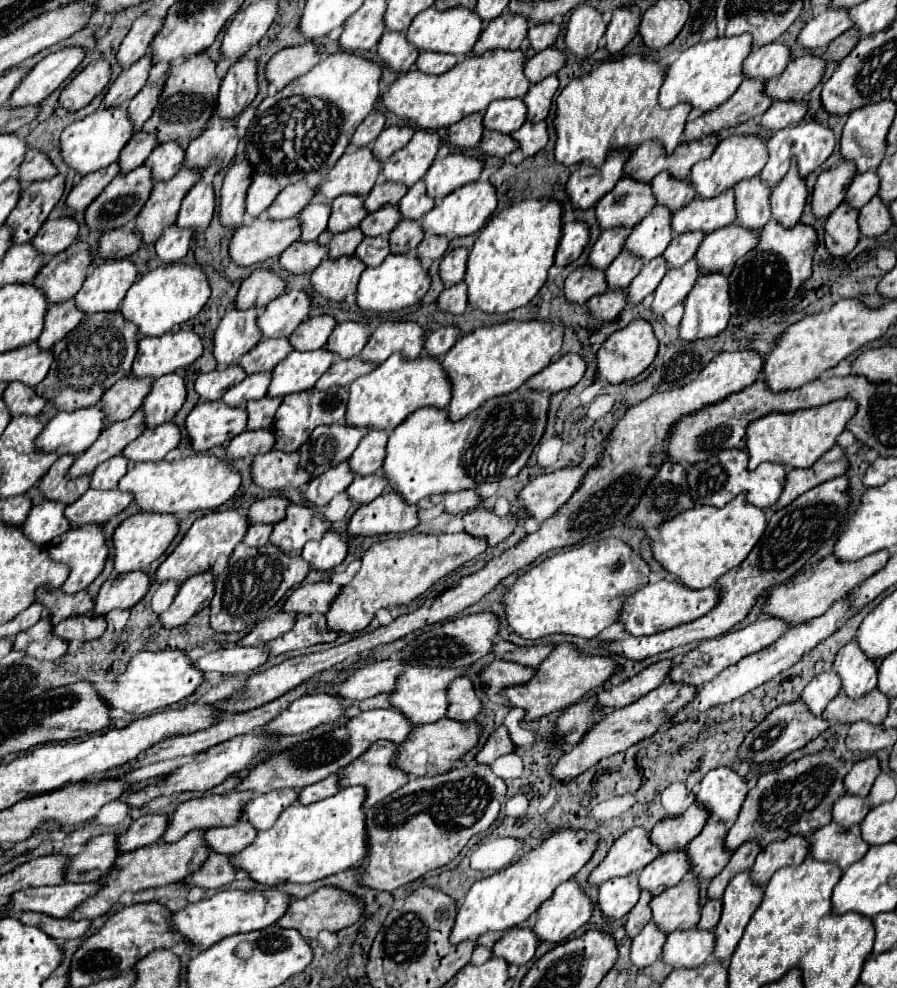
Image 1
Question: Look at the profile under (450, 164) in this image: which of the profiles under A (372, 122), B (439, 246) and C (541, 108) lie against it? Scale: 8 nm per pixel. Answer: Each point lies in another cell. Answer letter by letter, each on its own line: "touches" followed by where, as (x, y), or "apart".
A: apart
B: apart
C: apart

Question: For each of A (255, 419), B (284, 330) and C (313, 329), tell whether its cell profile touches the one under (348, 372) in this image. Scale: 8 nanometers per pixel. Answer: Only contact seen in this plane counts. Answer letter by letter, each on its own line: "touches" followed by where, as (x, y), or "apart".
A: apart
B: apart
C: apart

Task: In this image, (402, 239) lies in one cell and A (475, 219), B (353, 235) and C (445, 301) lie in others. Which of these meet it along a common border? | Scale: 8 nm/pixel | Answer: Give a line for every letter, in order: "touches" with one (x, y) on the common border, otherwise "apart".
A: touches (421, 227)
B: apart
C: apart

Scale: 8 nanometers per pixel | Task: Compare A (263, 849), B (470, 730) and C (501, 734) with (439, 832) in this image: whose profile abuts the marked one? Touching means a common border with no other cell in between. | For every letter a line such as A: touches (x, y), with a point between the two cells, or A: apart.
A: touches (367, 835)
B: touches (430, 776)
C: touches (481, 762)

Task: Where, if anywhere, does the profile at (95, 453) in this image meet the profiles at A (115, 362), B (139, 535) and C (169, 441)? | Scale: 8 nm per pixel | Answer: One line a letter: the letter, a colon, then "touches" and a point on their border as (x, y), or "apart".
A: apart
B: apart
C: touches (131, 441)

